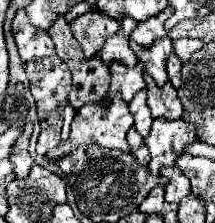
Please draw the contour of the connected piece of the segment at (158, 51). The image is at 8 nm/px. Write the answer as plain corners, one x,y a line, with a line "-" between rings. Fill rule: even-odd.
165,37
165,39
153,41
153,45
151,45
149,49
143,49
143,47
139,47
137,43
131,41
131,47
133,47
137,59
143,63
145,73
149,73
149,75
155,79
155,83
157,83
159,87
163,87
163,85
169,81
167,71
165,71
165,63
167,63
167,57
169,57
171,51
173,51
173,49
171,49
171,39

